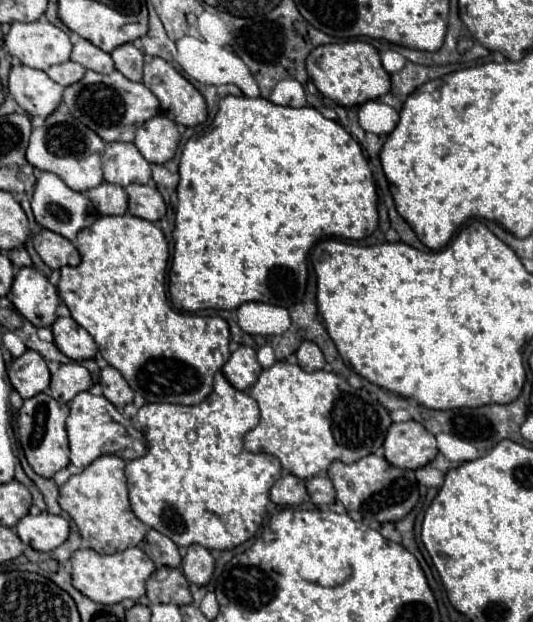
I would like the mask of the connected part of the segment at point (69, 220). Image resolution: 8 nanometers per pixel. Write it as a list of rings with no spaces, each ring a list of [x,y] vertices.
[[[42,173],[42,177],[36,181],[34,197],[32,197],[30,205],[32,205],[32,211],[34,211],[34,217],[36,217],[38,225],[42,225],[44,229],[50,229],[50,231],[54,231],[54,233],[58,233],[58,235],[62,235],[70,241],[76,239],[80,229],[84,229],[86,225],[92,225],[98,219],[98,211],[94,209],[92,201],[84,193],[72,191],[54,173]]]

